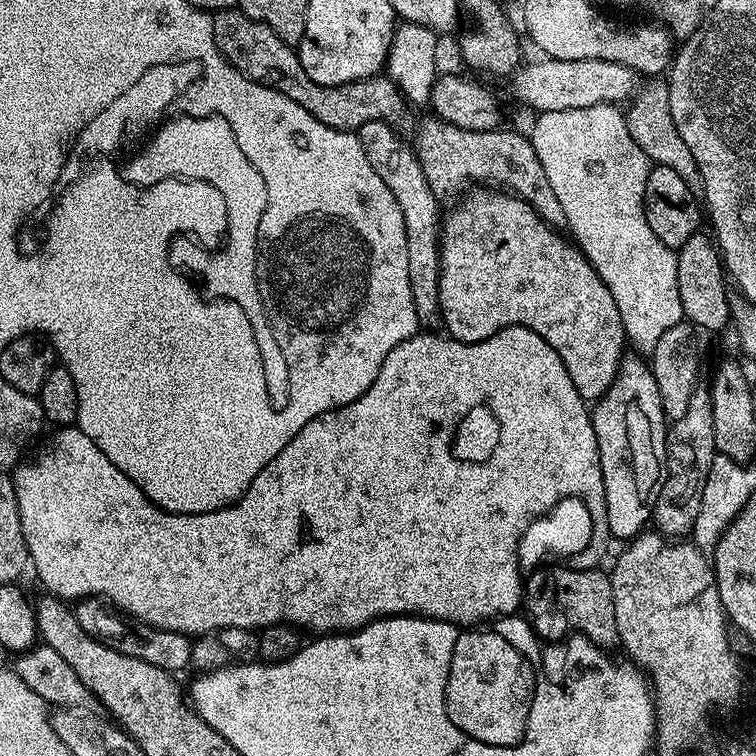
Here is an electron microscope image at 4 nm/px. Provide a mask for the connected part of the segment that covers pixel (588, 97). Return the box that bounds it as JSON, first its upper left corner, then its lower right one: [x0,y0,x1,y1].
[511,58,638,114]

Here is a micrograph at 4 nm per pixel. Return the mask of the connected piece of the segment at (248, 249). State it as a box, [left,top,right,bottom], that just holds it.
[119,115,290,408]

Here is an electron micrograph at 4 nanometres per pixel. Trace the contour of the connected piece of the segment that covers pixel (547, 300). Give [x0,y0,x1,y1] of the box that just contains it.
[438,186,626,402]

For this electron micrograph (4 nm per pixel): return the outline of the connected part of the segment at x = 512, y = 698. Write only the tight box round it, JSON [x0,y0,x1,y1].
[446,628,535,748]

